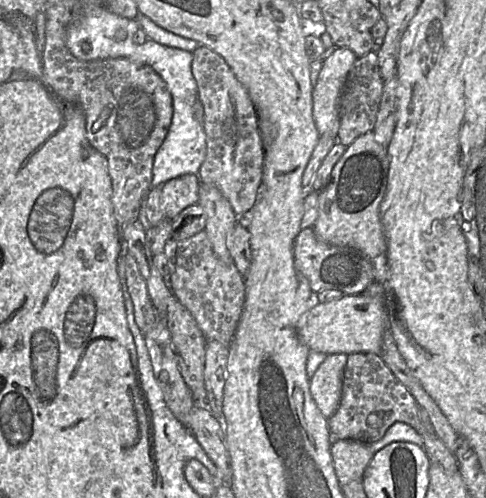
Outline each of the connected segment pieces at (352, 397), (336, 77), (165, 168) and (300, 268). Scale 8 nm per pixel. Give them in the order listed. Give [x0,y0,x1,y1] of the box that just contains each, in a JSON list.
[[328,353,458,472],[312,48,357,136],[122,37,206,190],[293,228,374,295]]

